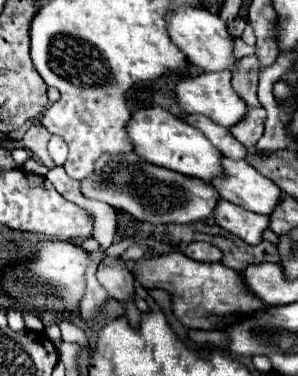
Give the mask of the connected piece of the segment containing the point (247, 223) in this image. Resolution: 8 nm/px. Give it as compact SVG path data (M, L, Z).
M221 199L213 211L217 225L227 229L229 233L241 237L249 245L259 245L263 241L263 231L269 227L267 215L257 215L239 205L233 205Z

